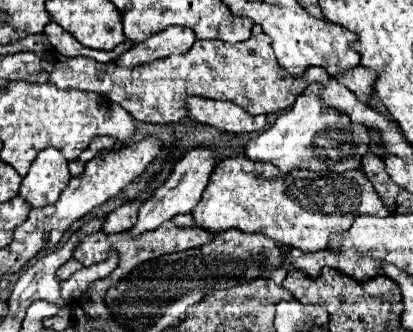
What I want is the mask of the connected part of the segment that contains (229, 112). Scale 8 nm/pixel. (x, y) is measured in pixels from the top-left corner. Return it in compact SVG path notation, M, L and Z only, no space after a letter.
M190 96L186 100L188 117L202 124L210 124L224 132L244 134L244 132L258 132L266 128L266 116L250 116L234 102L200 98Z

